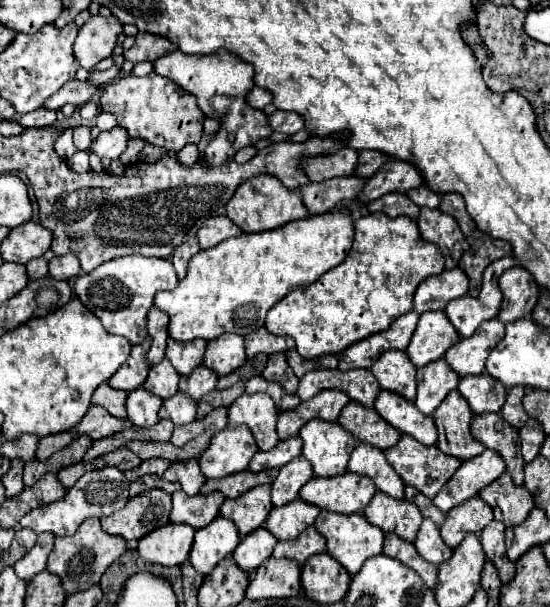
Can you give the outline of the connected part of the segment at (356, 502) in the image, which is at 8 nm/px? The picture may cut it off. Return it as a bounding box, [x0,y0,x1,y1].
[299,472,375,514]

